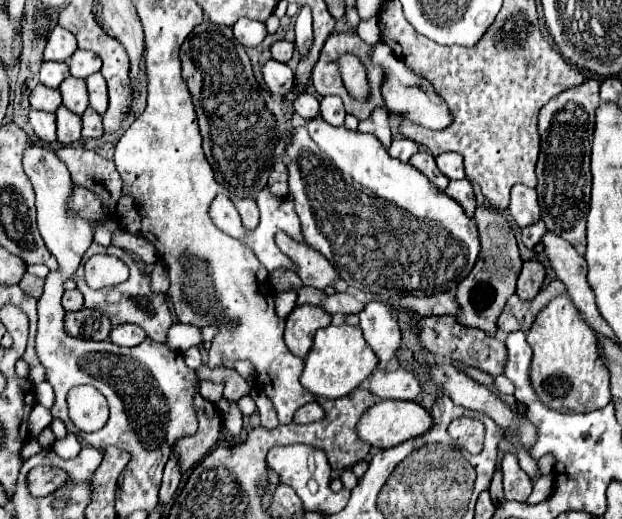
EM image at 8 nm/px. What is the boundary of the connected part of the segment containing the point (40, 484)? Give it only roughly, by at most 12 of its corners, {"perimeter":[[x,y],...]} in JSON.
{"perimeter":[[34,467],[28,491],[44,497],[64,485],[66,475],[54,467]]}

